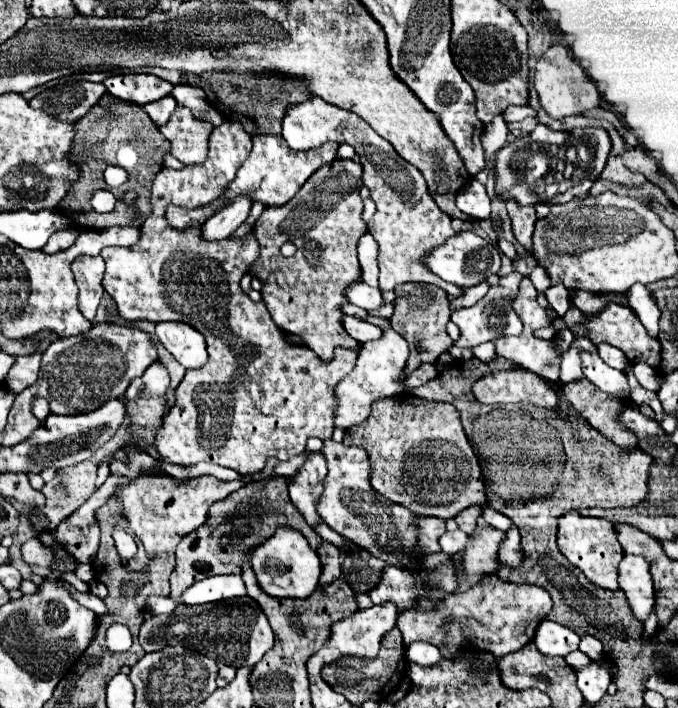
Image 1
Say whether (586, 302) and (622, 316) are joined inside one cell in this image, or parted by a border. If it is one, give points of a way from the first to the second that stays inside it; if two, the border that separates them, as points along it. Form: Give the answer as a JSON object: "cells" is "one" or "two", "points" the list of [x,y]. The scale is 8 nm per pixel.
{"cells":"two","points":[[571,302],[582,313],[585,313],[585,316],[593,316],[599,313],[611,302],[629,306]]}

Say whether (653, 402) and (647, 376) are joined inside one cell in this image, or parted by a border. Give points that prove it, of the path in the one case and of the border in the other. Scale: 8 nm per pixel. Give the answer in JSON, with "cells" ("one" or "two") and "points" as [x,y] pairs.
{"cells":"two","points":[[631,365],[633,373],[636,379],[641,384],[641,386],[646,388],[648,391],[657,393]]}

